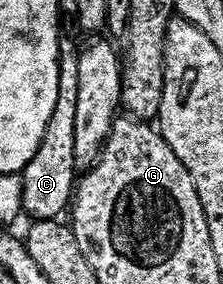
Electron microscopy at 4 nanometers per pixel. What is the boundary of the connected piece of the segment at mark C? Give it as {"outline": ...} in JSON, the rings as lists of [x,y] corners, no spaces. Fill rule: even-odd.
{"outline":[[[65,34],[58,35],[59,42],[59,98],[51,110],[51,122],[43,130],[43,138],[31,154],[31,162],[21,169],[21,206],[24,215],[33,220],[56,220],[61,211],[70,207],[75,191],[75,101],[79,94],[79,44]]]}

